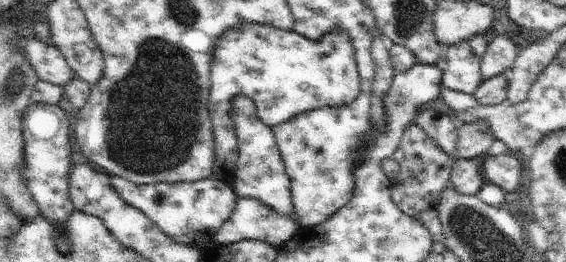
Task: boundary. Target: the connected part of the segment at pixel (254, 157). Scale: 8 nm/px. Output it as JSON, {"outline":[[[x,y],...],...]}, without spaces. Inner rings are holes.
{"outline":[[[236,96],[232,100],[232,110],[228,112],[239,140],[239,161],[232,179],[232,189],[238,199],[258,198],[278,214],[291,217],[295,215],[291,198],[291,181],[285,172],[274,132],[264,125],[257,116],[256,104],[248,96]]]}

